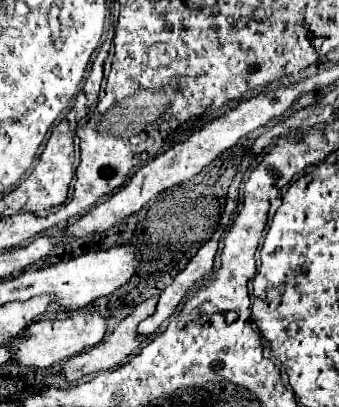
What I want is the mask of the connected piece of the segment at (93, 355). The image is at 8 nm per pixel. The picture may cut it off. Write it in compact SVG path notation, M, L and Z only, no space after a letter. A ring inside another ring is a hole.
M153 297L153 299L143 301L141 305L137 305L137 307L135 307L135 311L133 311L131 315L127 315L127 317L125 317L125 319L123 319L123 321L115 327L115 329L113 329L113 333L109 333L109 335L105 337L105 341L101 341L101 345L95 345L93 349L85 351L85 353L81 353L81 355L77 355L77 357L71 357L71 359L63 365L63 369L61 369L63 379L65 379L67 383L87 379L87 377L89 377L89 375L93 375L95 371L113 369L113 367L117 367L119 363L123 363L123 359L127 359L129 355L133 355L133 353L141 347L141 343L145 341L145 337L137 335L137 325L139 325L143 319L147 319L147 317L155 311L155 303L157 303L157 299L155 299L155 297Z

